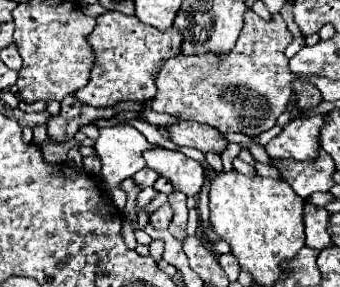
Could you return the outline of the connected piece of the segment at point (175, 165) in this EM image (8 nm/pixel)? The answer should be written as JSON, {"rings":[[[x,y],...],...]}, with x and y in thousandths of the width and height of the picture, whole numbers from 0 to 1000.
{"rings":[[[456,502],[426,530],[421,551],[432,564],[432,585],[450,585],[456,599],[468,599],[491,627],[503,627],[503,641],[521,662],[544,669],[550,683],[574,683],[591,662],[591,648],[603,641],[597,578],[585,564],[550,551],[526,523],[491,523],[491,516]]]}

